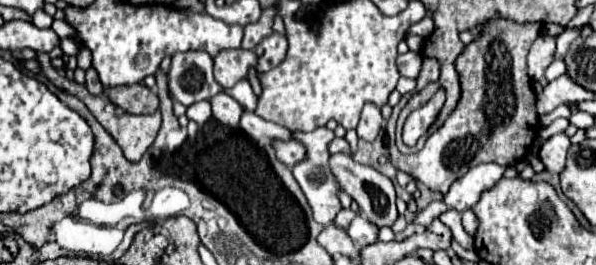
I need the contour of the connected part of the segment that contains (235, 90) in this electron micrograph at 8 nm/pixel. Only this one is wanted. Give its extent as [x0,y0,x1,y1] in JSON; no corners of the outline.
[224,80,257,112]

